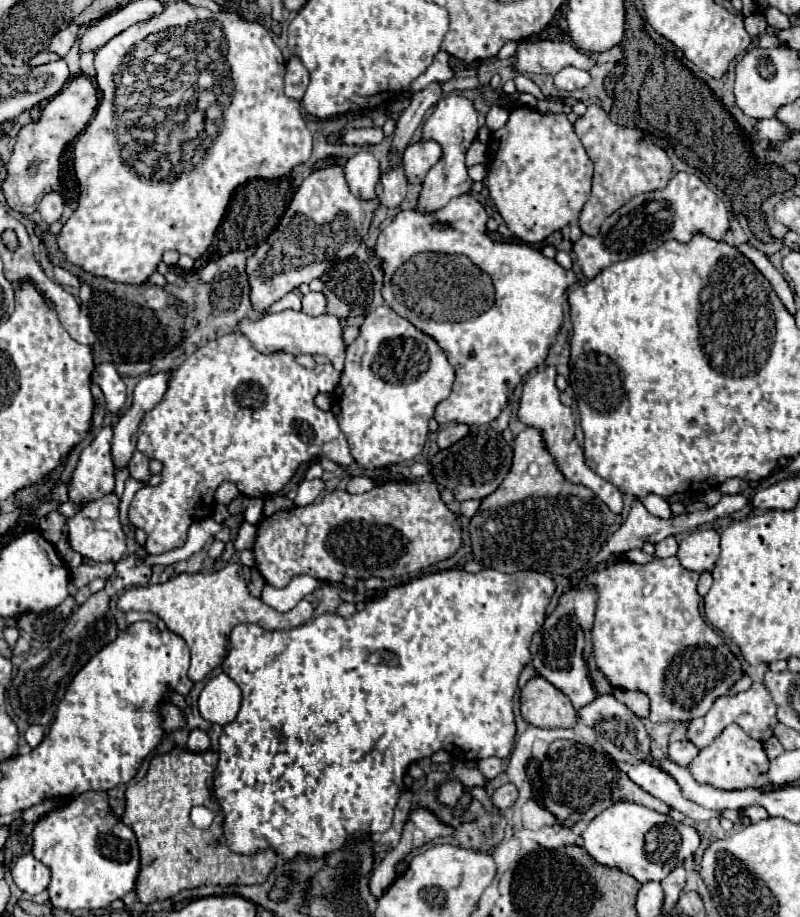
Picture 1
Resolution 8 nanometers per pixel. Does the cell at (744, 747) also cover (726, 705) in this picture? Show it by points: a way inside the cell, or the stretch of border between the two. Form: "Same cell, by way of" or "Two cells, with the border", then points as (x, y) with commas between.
Two cells, with the border (713, 743), (715, 738), (718, 738), (723, 733), (723, 730), (726, 730), (727, 726), (731, 724), (739, 725), (751, 738), (763, 743)

